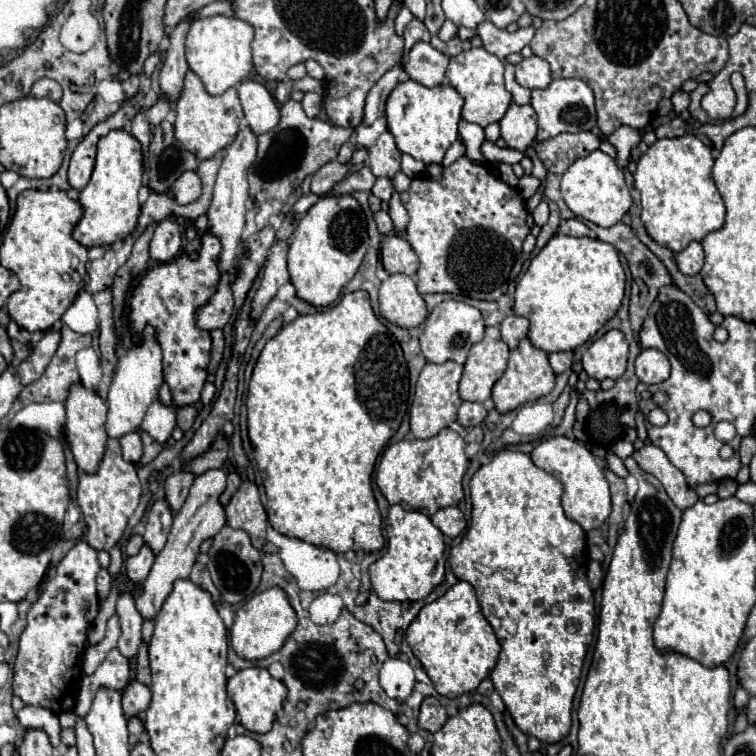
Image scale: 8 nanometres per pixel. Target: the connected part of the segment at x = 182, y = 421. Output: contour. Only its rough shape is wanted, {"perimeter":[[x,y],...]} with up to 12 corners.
{"perimeter":[[194,406],[178,410],[178,426],[190,430],[198,410]]}

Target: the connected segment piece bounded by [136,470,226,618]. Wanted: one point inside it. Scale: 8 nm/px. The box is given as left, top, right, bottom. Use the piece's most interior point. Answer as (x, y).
(202, 515)

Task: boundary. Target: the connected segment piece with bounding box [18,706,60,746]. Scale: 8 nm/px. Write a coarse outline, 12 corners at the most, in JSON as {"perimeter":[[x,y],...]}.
{"perimeter":[[24,706],[18,720],[40,728],[54,746],[60,744],[58,716],[42,706]]}

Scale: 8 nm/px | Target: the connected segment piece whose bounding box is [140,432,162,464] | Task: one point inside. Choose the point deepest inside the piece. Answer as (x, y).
(151, 448)

